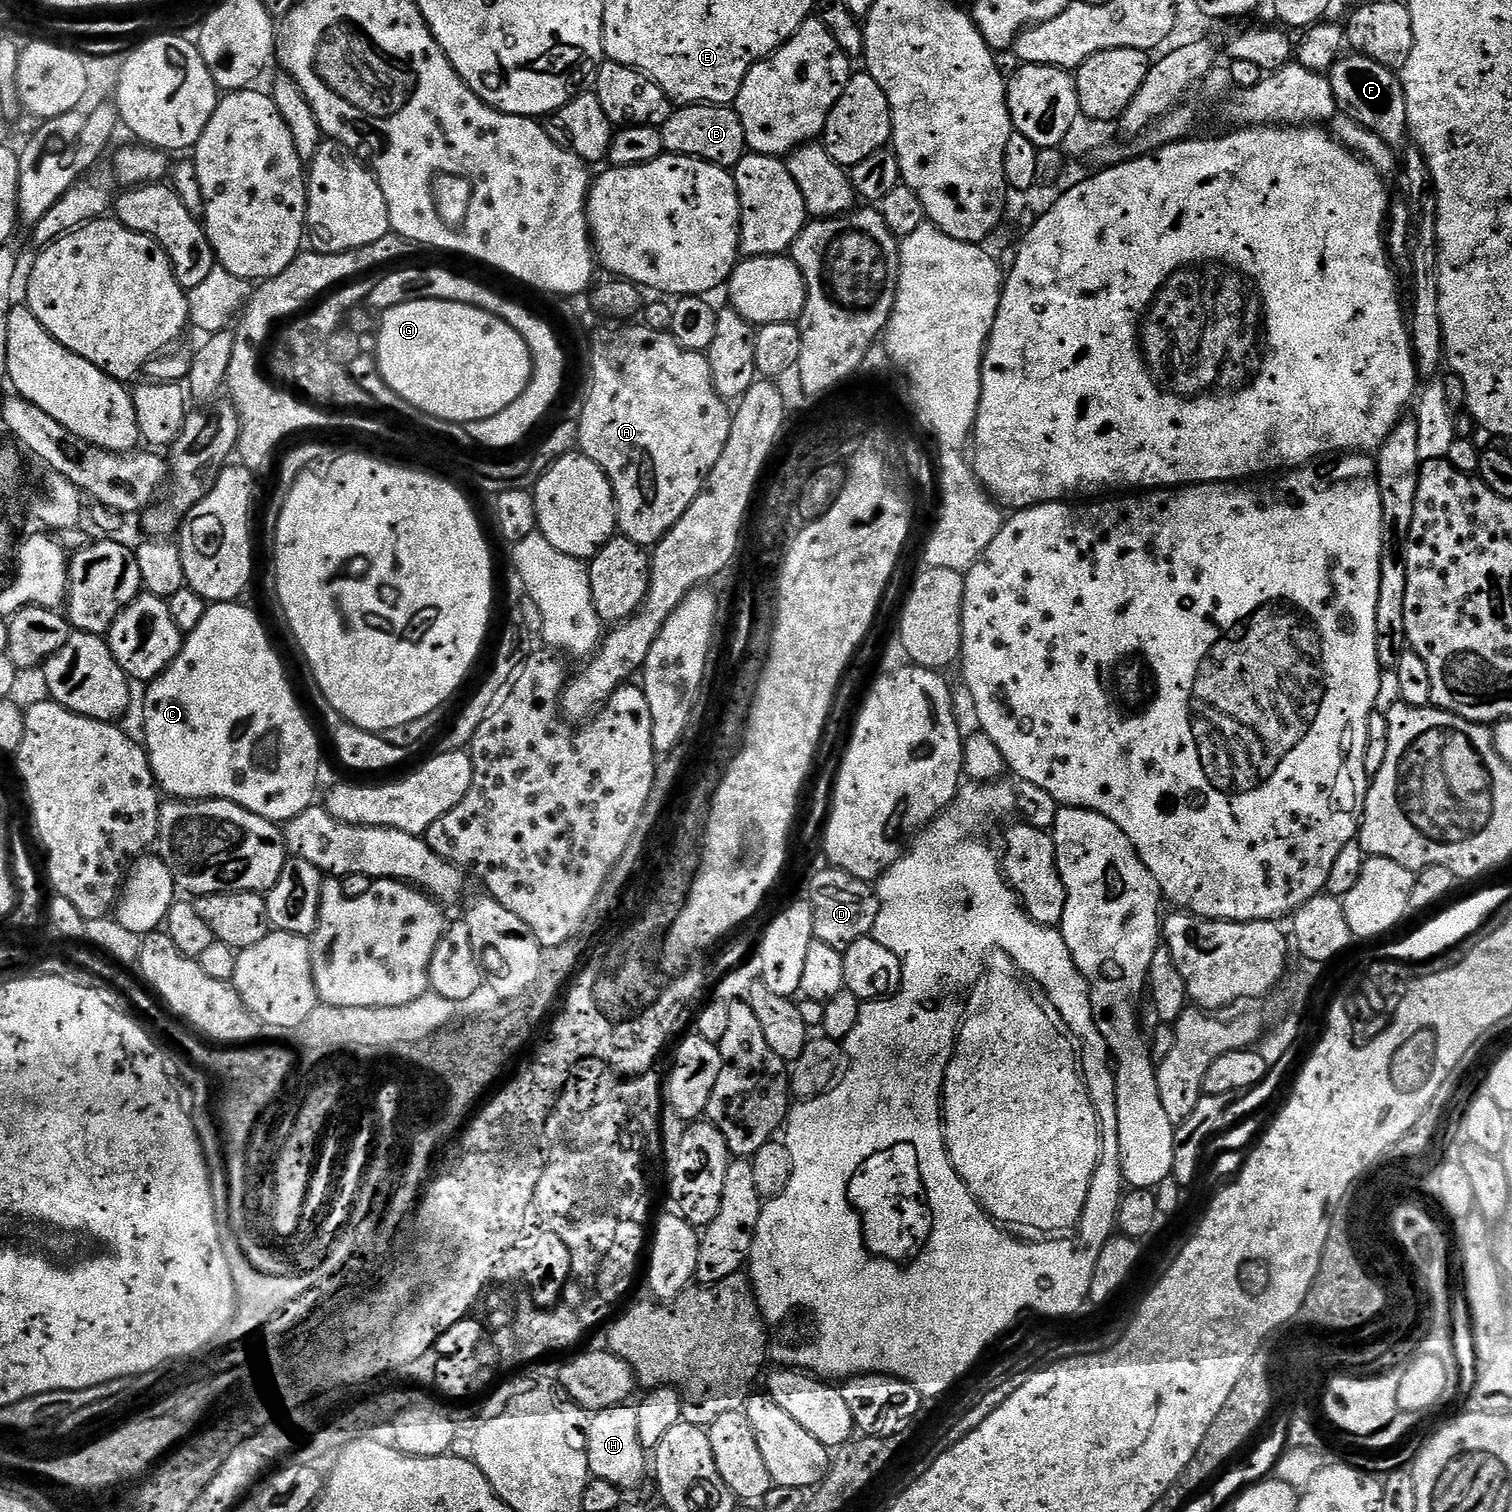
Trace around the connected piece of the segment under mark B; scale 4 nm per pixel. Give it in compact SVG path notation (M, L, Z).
M686 104L677 107L660 129L660 133L665 153L674 156L693 156L729 170L735 169L736 163L745 156L748 146L746 134L742 130L742 122L738 118L735 107L722 104Z

